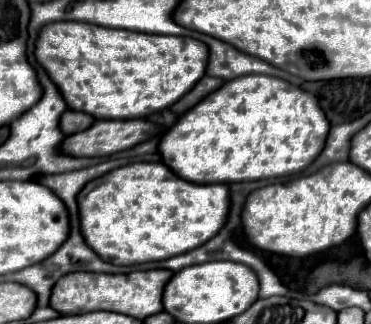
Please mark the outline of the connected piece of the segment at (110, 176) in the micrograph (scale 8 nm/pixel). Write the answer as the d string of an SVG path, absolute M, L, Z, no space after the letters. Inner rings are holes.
M136 162L110 170L104 176L90 180L90 184L82 188L76 198L80 232L84 242L90 244L90 248L102 256L102 260L116 266L166 260L202 246L220 232L222 220L226 220L226 204L230 204L228 196L230 192L224 184L194 184L178 178L174 172L170 172L168 166L160 162Z

